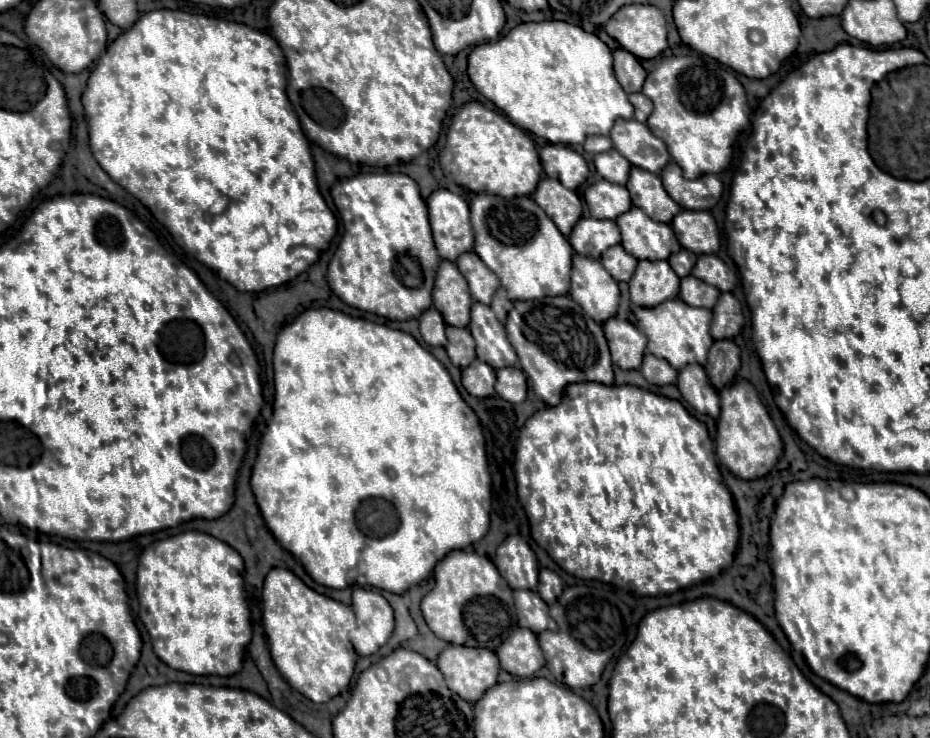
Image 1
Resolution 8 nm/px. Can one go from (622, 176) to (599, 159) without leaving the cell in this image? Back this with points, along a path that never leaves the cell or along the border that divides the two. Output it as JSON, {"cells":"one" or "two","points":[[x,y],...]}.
{"cells":"one","points":[[616,176]]}

